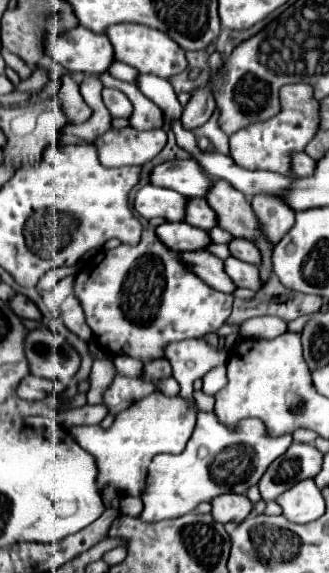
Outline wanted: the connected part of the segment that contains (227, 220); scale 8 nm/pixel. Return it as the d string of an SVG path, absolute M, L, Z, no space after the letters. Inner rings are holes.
M213 180L211 190L205 194L205 200L213 208L217 222L223 230L227 230L231 236L257 242L263 254L263 262L271 262L271 246L259 236L257 218L239 190L231 188L225 180Z

